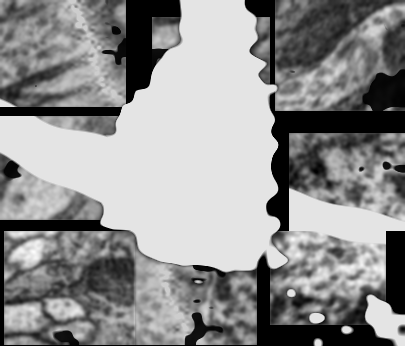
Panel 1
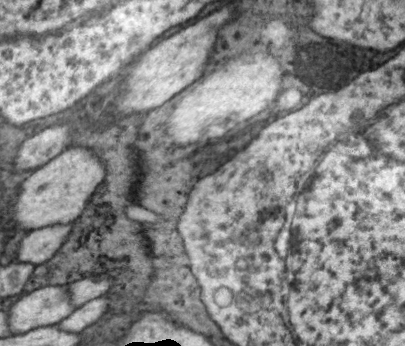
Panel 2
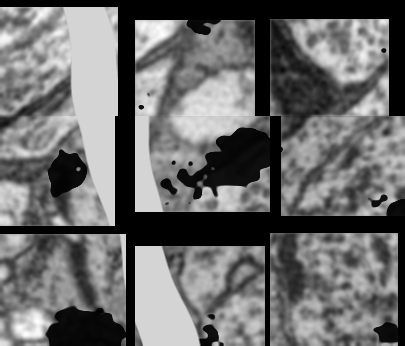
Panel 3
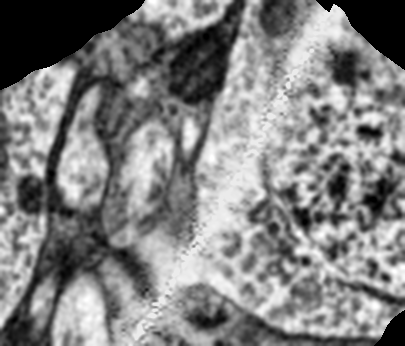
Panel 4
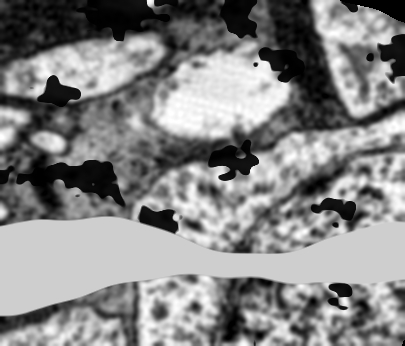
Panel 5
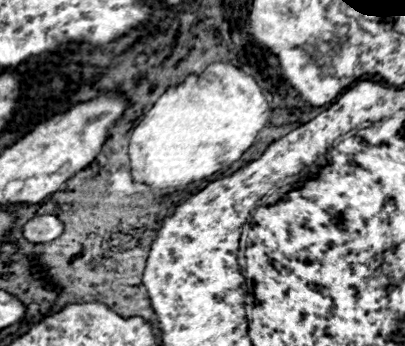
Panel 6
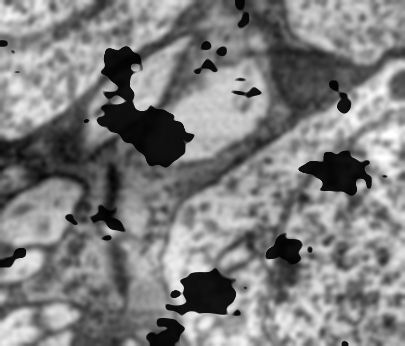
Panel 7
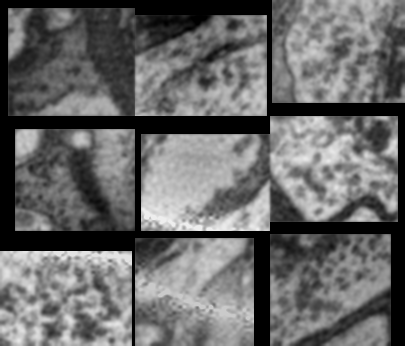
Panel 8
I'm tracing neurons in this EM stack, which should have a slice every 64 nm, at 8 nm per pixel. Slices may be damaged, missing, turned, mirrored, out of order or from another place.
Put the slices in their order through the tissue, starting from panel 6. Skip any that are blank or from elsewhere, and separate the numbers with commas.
6, 5, 8, 3, 7, 2, 4, 1

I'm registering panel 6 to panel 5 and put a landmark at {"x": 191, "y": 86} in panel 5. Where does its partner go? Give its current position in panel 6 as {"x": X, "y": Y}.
{"x": 168, "y": 131}

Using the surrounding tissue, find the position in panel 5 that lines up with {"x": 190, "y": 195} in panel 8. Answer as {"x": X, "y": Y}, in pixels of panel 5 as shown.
{"x": 209, "y": 121}

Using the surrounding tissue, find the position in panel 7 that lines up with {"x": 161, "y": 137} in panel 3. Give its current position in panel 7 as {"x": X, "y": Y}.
{"x": 140, "y": 165}

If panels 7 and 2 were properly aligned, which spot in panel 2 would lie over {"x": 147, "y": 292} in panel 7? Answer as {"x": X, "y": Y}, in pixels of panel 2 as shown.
{"x": 169, "y": 261}

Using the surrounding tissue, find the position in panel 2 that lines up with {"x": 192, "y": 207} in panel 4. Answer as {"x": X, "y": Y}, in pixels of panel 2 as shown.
{"x": 240, "y": 147}

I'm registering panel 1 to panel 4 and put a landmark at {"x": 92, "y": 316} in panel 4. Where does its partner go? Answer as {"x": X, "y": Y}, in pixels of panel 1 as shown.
{"x": 41, "y": 205}

